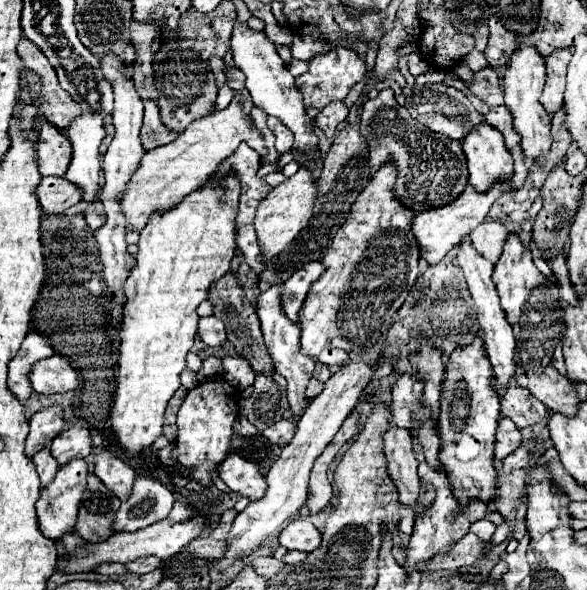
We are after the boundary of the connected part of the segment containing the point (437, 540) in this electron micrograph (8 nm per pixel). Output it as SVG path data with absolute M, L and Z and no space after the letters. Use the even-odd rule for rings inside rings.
M415 442L415 450L419 452L417 458L421 458L419 478L423 480L423 484L435 486L436 497L431 508L427 510L429 514L423 514L423 518L415 520L415 530L413 530L411 540L409 540L409 546L407 546L407 560L405 560L405 570L407 570L407 574L411 574L411 572L415 572L415 570L417 570L417 572L429 572L429 568L425 566L425 562L431 560L431 558L437 556L437 554L447 554L447 552L451 552L451 548L469 532L469 526L471 526L473 522L485 518L485 514L487 514L488 510L487 504L475 502L475 504L471 504L467 510L461 511L457 499L453 500L453 488L449 485L447 473L444 468L441 468L440 472L437 472L437 470L433 470L431 466L427 466L427 462L425 462L425 458L423 458L421 448L419 448L417 442ZM447 496L450 496L449 498L452 498L452 500L447 500ZM449 509L455 512L453 518L449 518L449 516L453 516L449 515Z

